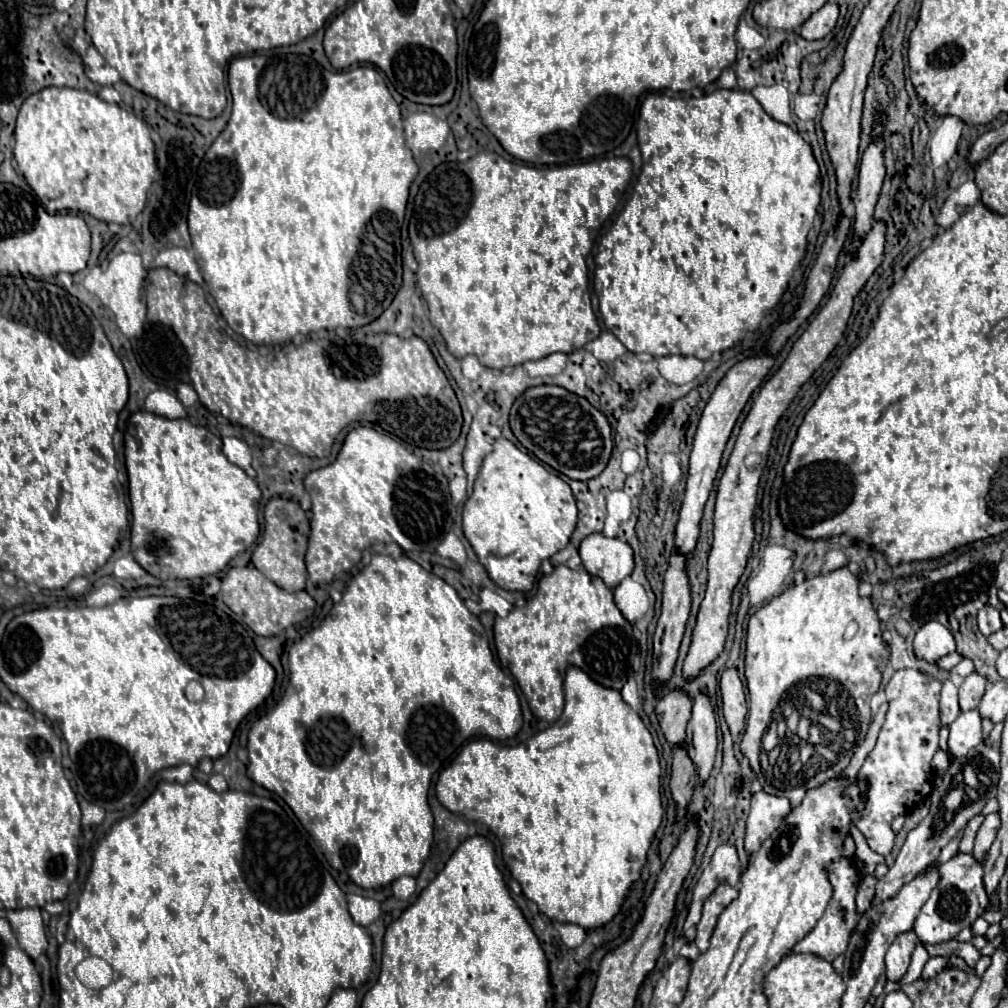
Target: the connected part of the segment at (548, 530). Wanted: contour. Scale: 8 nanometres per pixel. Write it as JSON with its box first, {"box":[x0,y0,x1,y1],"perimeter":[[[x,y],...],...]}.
{"box":[464,438,578,592],"perimeter":[[[498,438],[494,442],[494,450],[484,458],[480,474],[474,482],[474,492],[464,504],[464,536],[472,544],[478,560],[488,570],[490,578],[502,590],[528,592],[534,586],[536,574],[540,570],[542,560],[554,556],[562,548],[568,546],[572,532],[578,524],[578,508],[576,498],[570,486],[556,474],[550,474],[540,462],[530,458],[526,452],[520,452],[510,440]]]}

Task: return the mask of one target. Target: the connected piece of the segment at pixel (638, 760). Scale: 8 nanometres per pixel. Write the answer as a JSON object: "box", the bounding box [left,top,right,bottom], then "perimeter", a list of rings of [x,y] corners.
{"box":[436,668,664,930],"perimeter":[[[568,668],[566,680],[564,680],[564,694],[566,694],[564,714],[550,728],[546,728],[544,732],[538,732],[528,742],[522,742],[518,746],[496,746],[496,742],[480,738],[480,740],[472,740],[470,744],[466,744],[462,748],[462,752],[456,756],[456,760],[440,774],[440,778],[436,782],[436,794],[438,794],[440,804],[446,810],[450,810],[454,814],[462,814],[466,820],[484,822],[498,836],[502,854],[504,854],[504,862],[510,868],[512,878],[518,880],[524,896],[538,904],[540,912],[544,912],[550,920],[556,920],[560,924],[570,922],[570,924],[582,926],[584,930],[596,930],[596,928],[606,926],[618,914],[618,910],[622,908],[622,904],[626,902],[626,898],[632,890],[632,884],[638,882],[638,878],[642,874],[650,844],[664,818],[664,806],[662,806],[662,796],[660,796],[662,768],[660,768],[660,758],[658,758],[658,750],[654,746],[652,734],[644,726],[642,718],[622,700],[618,690],[610,690],[610,688],[604,688],[604,686],[592,682],[588,678],[588,674],[584,674],[580,668]]]}

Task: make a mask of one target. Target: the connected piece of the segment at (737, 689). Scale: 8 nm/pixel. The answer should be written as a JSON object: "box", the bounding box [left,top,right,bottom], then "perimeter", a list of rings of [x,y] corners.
{"box":[720,670,746,736],"perimeter":[[[726,670],[720,678],[720,692],[722,692],[722,712],[726,718],[726,724],[732,732],[732,736],[738,736],[746,726],[746,698],[744,698],[744,686],[740,682],[738,670]]]}

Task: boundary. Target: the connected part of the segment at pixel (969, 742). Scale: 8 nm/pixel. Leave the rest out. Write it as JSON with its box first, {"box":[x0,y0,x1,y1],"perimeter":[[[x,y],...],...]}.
{"box":[948,710,984,758],"perimeter":[[[978,710],[960,712],[960,716],[950,724],[950,738],[948,738],[948,752],[954,758],[968,754],[974,746],[984,740],[982,734],[982,716]]]}

